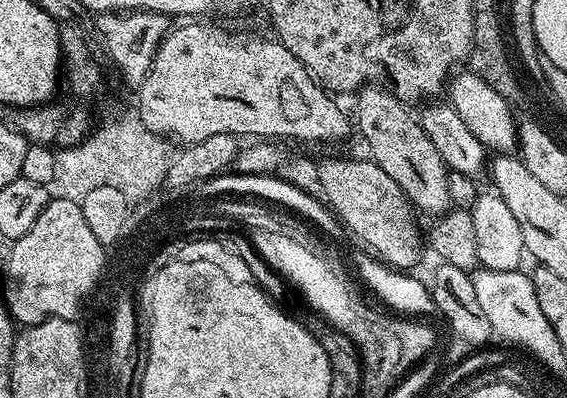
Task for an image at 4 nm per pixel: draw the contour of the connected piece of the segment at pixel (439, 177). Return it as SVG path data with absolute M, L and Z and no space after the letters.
M368 84L359 88L356 99L358 99L356 132L359 132L366 139L366 144L370 147L369 159L378 164L380 170L384 170L384 174L388 174L388 178L392 178L398 183L400 190L404 190L404 194L419 213L441 214L447 211L452 204L448 190L448 178L446 177L448 169L446 163L440 158L440 154L436 154L436 146L432 146L428 134L424 134L424 130L418 124L417 115L413 111L410 113L406 109L409 107L403 101L397 100L387 88L376 84Z

